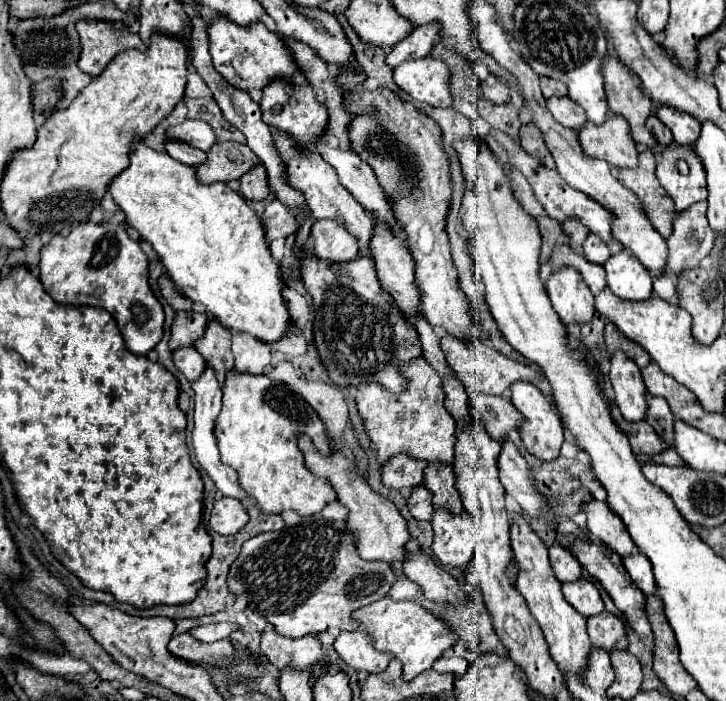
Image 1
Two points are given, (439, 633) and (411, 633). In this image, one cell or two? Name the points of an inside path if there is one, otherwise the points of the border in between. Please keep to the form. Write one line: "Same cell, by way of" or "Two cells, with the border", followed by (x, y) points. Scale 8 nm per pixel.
Same cell, by way of (437, 631), (419, 626)

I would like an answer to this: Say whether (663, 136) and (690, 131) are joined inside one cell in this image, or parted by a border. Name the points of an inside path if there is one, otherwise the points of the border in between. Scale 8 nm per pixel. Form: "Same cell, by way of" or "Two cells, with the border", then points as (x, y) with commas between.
Two cells, with the border (655, 113), (662, 120), (662, 123), (664, 123), (666, 127), (669, 127), (670, 131), (672, 131), (675, 145)

